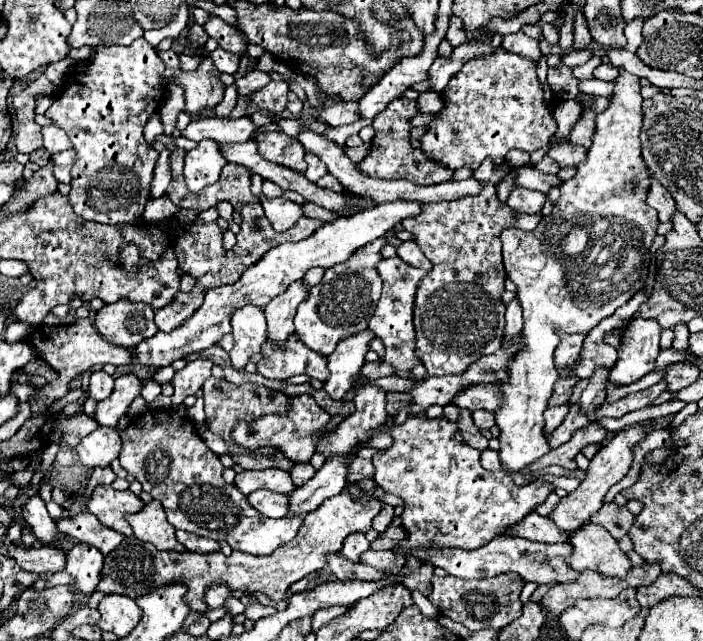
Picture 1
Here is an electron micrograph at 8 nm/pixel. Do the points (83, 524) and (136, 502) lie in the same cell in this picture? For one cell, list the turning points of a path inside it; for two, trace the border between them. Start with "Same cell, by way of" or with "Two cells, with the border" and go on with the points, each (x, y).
Two cells, with the border (86, 509), (92, 515), (95, 515), (100, 520), (100, 523), (125, 535), (125, 538)

